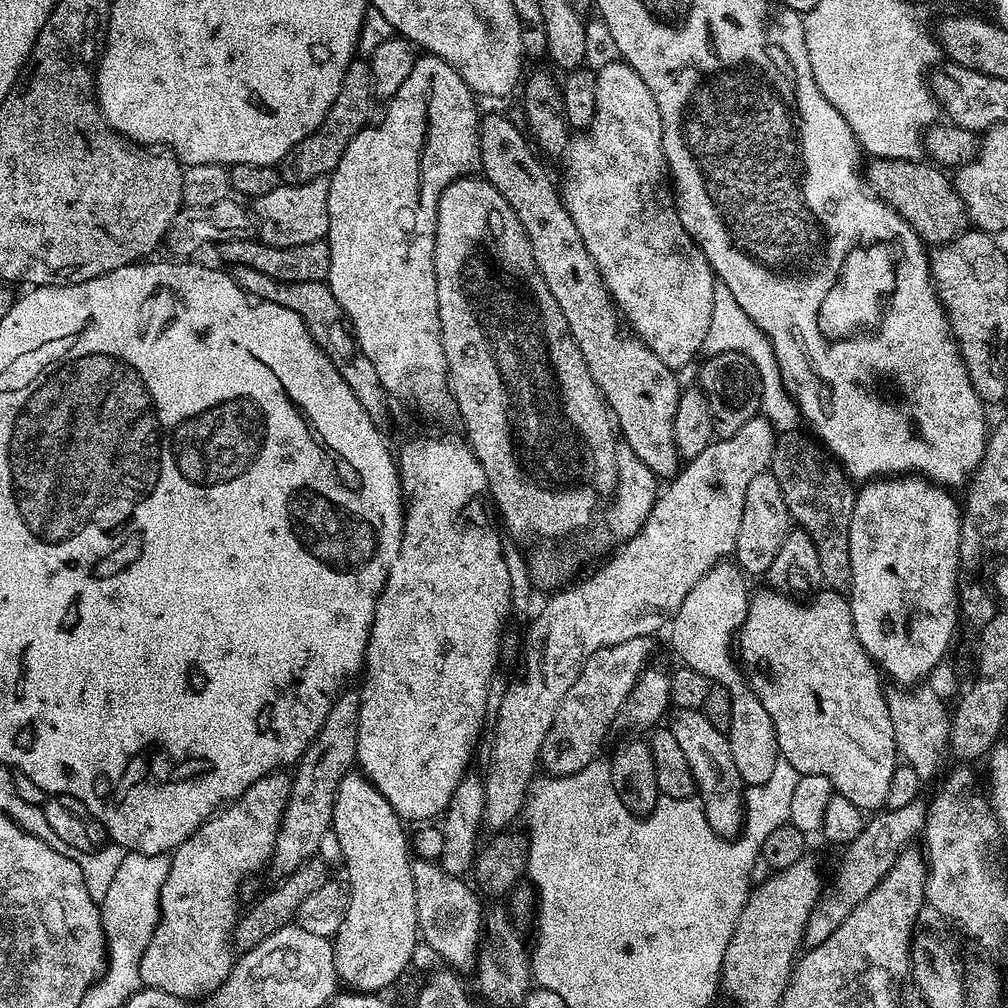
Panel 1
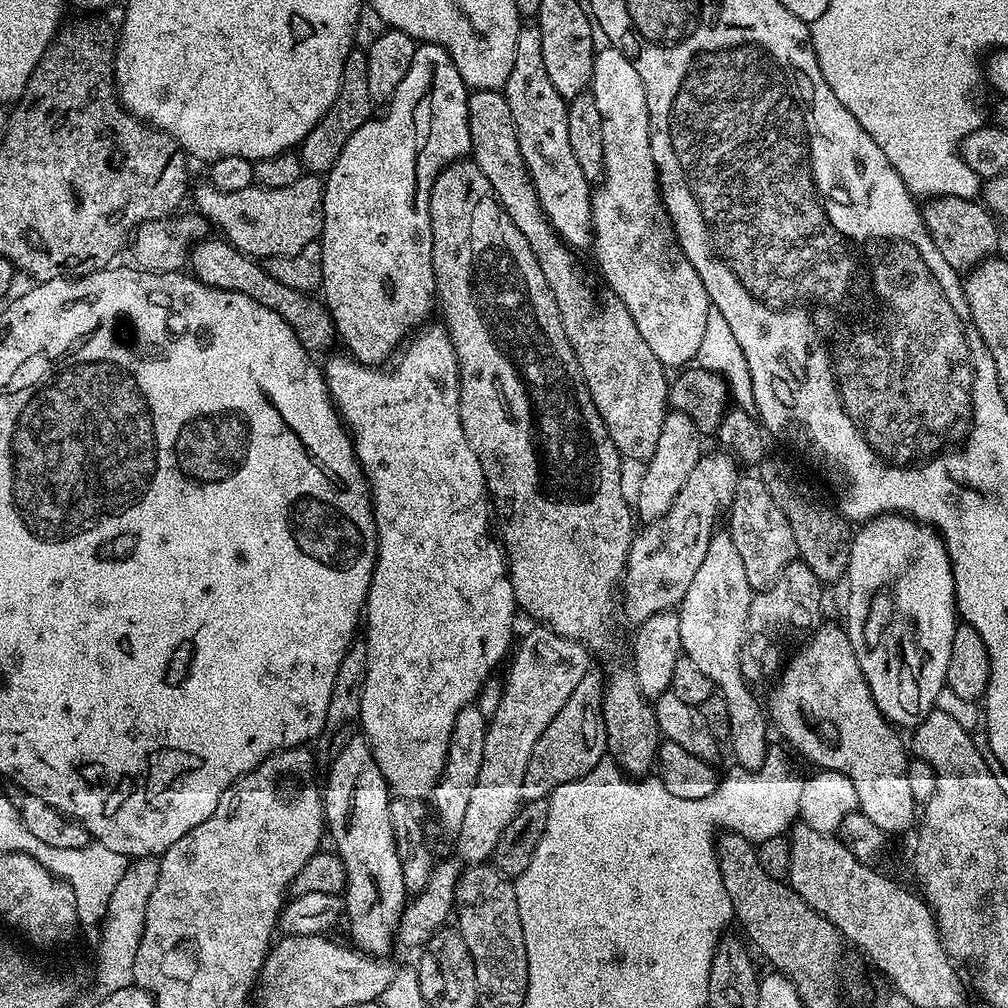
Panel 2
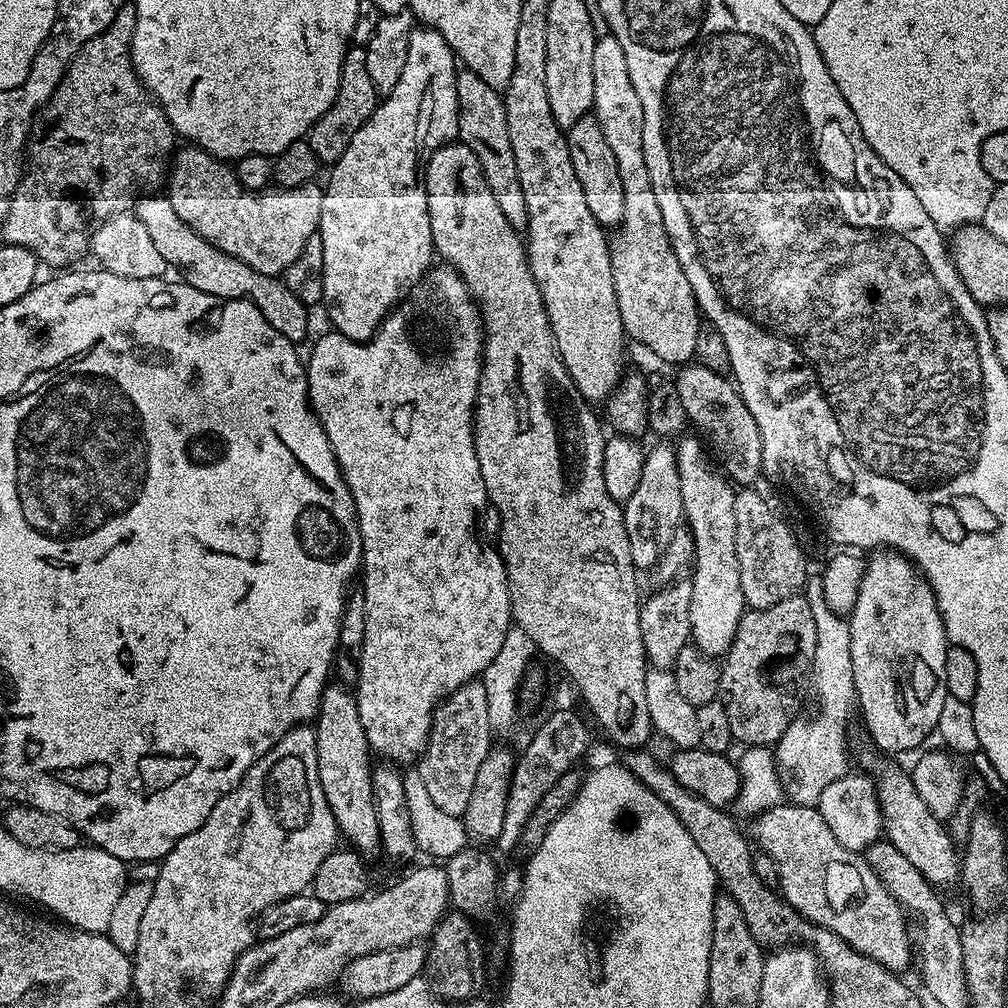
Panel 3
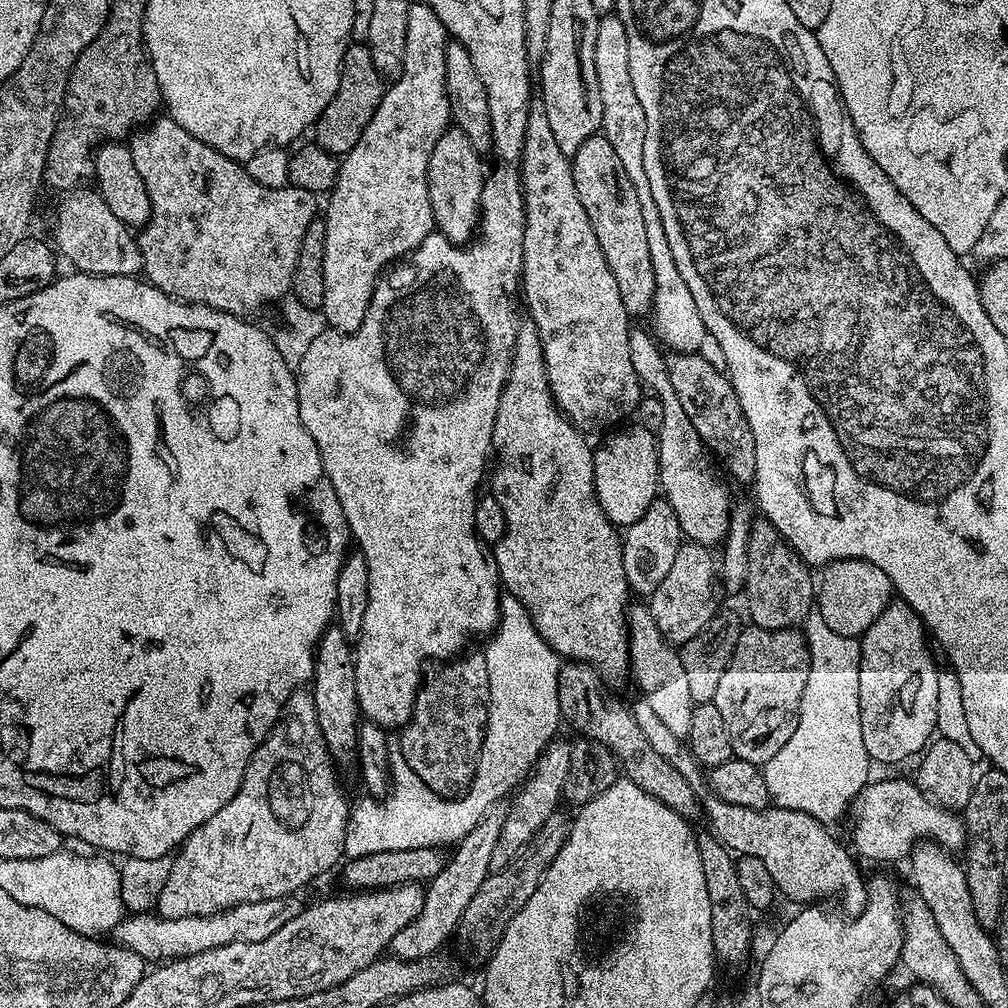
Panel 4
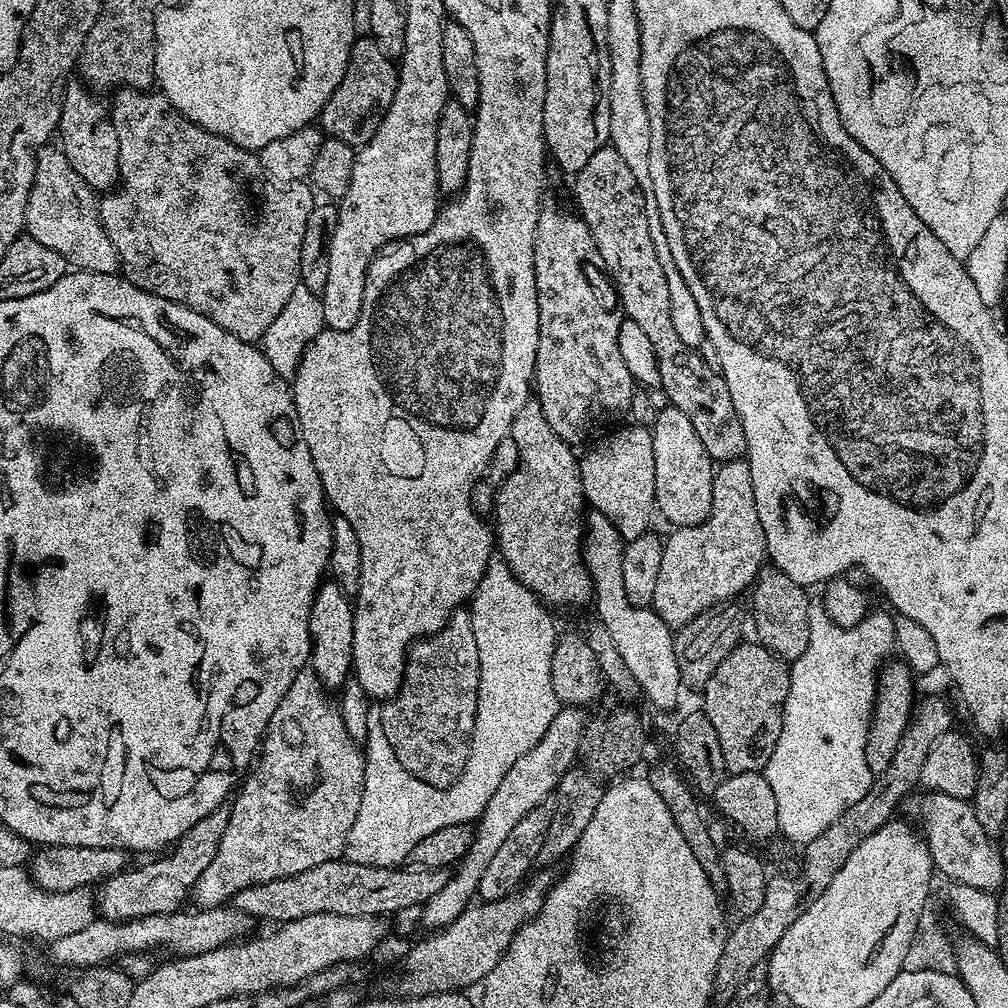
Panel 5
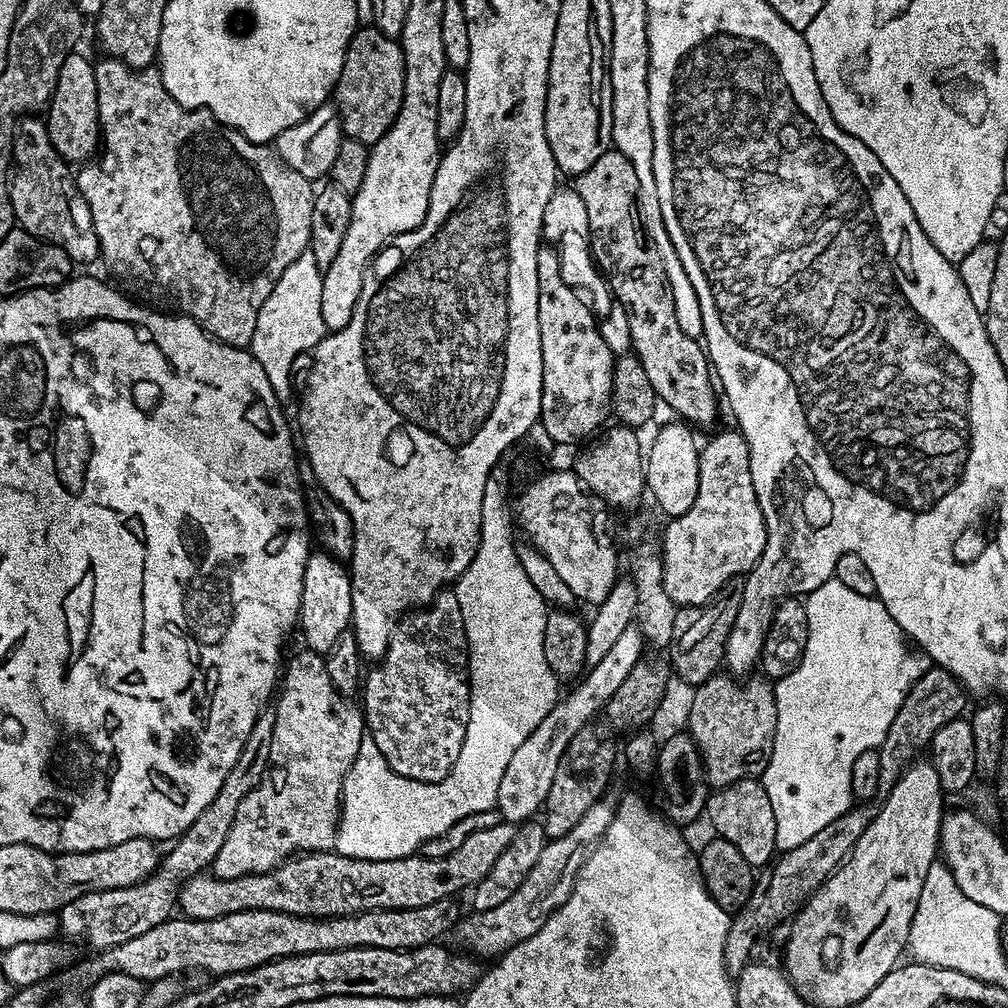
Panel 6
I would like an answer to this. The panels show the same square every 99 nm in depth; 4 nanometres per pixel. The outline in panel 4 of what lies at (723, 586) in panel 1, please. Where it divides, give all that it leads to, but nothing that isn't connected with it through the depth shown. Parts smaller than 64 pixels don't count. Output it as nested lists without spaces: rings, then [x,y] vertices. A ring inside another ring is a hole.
[[[633,327],[628,333],[628,345],[630,362],[634,362],[638,378],[647,387],[649,384],[652,387],[649,389],[662,402],[662,426],[658,433],[659,491],[674,514],[678,514],[681,533],[691,543],[719,545],[727,537],[728,522],[732,518],[734,507],[734,500],[728,497],[728,488],[724,485],[725,477],[718,471],[714,457],[702,442],[698,430],[694,430],[694,422],[686,418],[686,410],[682,410],[682,402],[678,402],[674,386],[670,386],[666,352],[655,335],[651,331],[643,332],[642,329]]]

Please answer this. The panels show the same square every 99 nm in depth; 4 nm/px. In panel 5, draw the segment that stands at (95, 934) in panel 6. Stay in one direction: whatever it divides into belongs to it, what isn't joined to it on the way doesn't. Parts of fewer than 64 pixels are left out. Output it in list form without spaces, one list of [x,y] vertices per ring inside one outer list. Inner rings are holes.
[[[228,806],[215,808],[206,814],[206,818],[202,818],[202,822],[194,822],[194,826],[190,826],[190,830],[186,830],[186,834],[182,834],[182,838],[171,845],[167,854],[149,859],[152,861],[141,868],[132,866],[116,876],[108,877],[98,888],[99,915],[106,920],[133,920],[150,914],[177,911],[187,896],[189,899],[202,870],[206,870],[214,854],[218,854],[218,842],[222,842],[222,834],[226,832],[226,822],[230,822],[231,813],[231,807]]]

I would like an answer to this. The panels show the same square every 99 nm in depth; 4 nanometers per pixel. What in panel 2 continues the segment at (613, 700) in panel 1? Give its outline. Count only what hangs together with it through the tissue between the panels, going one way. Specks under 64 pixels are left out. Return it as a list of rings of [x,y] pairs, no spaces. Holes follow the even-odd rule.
[[[589,670],[582,682],[574,686],[574,694],[566,698],[566,706],[554,714],[554,722],[542,730],[542,738],[530,754],[530,763],[526,766],[526,778],[522,782],[522,794],[525,801],[542,800],[552,795],[558,786],[582,778],[598,762],[605,759],[608,751],[606,726],[604,725],[604,689],[605,677],[596,670]]]

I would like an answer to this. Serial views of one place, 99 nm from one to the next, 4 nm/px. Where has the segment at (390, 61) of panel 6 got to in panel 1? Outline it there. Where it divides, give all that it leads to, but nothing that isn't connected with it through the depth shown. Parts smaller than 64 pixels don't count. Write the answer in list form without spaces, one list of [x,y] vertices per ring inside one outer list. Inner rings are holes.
[[[353,59],[351,66],[346,70],[342,78],[342,86],[338,90],[338,98],[334,98],[334,106],[326,114],[324,121],[294,150],[285,154],[279,165],[280,179],[284,184],[301,184],[310,182],[319,176],[328,176],[338,166],[342,154],[346,154],[346,146],[356,135],[369,127],[368,115],[372,112],[372,100],[374,101],[374,89],[372,86],[372,66],[367,59]]]

